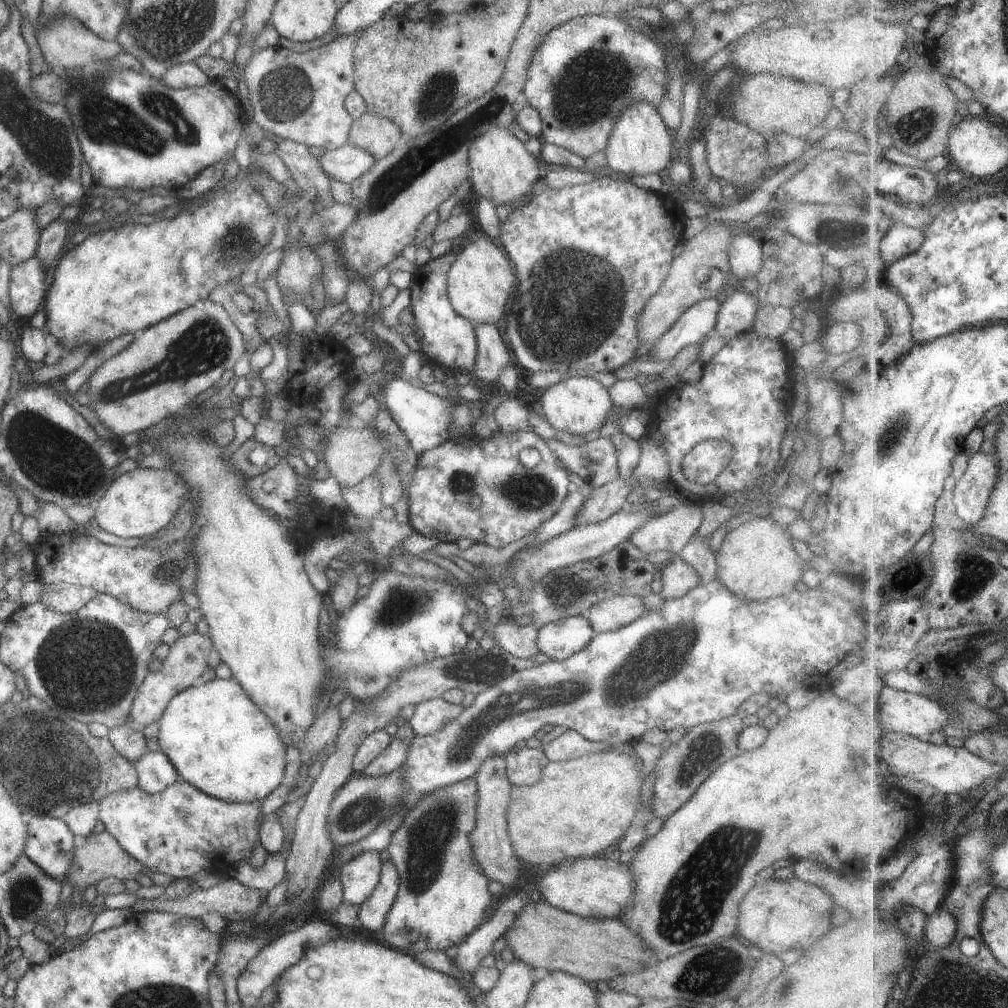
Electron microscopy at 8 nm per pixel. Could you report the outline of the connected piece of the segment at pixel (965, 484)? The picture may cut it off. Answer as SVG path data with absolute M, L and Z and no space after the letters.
M977 452L967 459L963 476L955 482L954 503L962 519L974 526L987 513L996 486L998 460L995 454Z

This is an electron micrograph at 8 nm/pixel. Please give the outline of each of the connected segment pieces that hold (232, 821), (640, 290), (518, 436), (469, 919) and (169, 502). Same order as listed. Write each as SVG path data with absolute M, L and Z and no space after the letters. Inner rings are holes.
M291 746L287 748L287 756L289 760L286 761L284 766L283 773L283 783L274 788L265 798L261 801L249 801L249 802L240 802L240 803L230 803L225 802L224 800L213 798L203 794L200 790L194 789L193 786L187 784L181 779L177 779L172 785L165 787L163 790L160 790L158 793L149 794L143 792L137 786L126 791L113 791L108 795L105 795L98 802L98 820L99 827L107 831L116 841L117 844L131 857L135 860L138 860L145 868L146 871L149 871L150 874L161 873L169 875L170 877L176 878L187 878L190 879L198 870L217 870L217 866L234 866L234 863L241 861L242 859L248 859L251 850L253 850L253 845L257 842L258 839L258 830L260 824L263 822L264 818L283 805L291 796L292 796L292 786L294 775L298 772L298 764L300 762L300 756L297 754L297 750Z
M599 172L597 176L586 183L553 189L543 188L523 206L509 213L504 220L499 222L499 242L501 242L505 254L507 254L507 258L514 268L516 278L513 292L503 306L505 308L503 310L505 334L507 334L507 342L509 342L509 348L511 348L515 362L529 373L555 370L555 372L565 375L578 375L582 370L585 370L585 372L612 373L633 360L637 356L637 323L640 312L648 298L665 280L670 262L673 260L671 250L681 242L684 218L680 203L672 195L642 189L632 184L628 179L615 178L614 175L605 175L603 172Z
M497 430L489 438L479 438L474 434L457 439L451 437L439 446L418 455L402 514L407 516L408 525L413 531L425 536L435 536L439 542L471 538L475 543L483 542L487 546L501 548L551 518L567 494L568 482L564 468L555 464L553 452L531 431ZM521 450L537 450L539 461L531 468L521 465L517 458ZM471 496L479 496L480 504L475 510L469 508Z
M465 777L463 781L455 781L453 785L445 788L432 790L424 797L420 798L405 814L400 822L400 825L391 833L387 848L388 858L393 863L398 874L398 889L391 905L391 908L385 915L383 924L380 928L380 939L383 944L402 952L409 952L411 954L419 951L444 951L452 944L458 945L468 934L471 934L486 918L485 910L491 904L491 894L487 891L487 884L489 880L482 875L481 869L478 867L474 856L472 855L471 845L468 839L469 831L476 823L476 802L478 796L475 796L476 782L474 777Z
M137 467L117 475L107 486L102 497L94 505L97 526L106 533L121 538L139 538L162 529L185 500L188 486L171 469Z

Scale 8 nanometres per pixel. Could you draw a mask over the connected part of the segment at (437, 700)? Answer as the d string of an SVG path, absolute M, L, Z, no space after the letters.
M433 697L415 705L407 724L415 735L428 735L453 720L463 709L463 705L452 705L441 697Z

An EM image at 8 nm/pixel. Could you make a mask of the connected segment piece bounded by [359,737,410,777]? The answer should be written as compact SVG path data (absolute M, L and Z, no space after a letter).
M391 737L385 750L381 751L367 766L364 766L361 774L364 777L381 776L401 766L405 760L409 748L409 741Z

